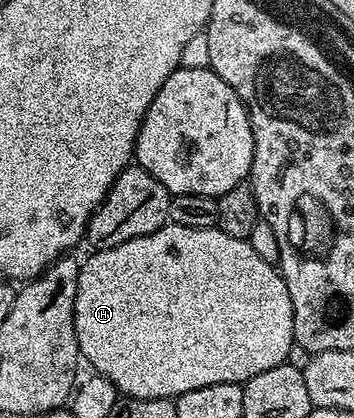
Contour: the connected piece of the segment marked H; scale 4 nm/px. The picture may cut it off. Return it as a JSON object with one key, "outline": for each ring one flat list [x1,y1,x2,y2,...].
{"outline":[[166,225,161,227,157,232,153,232,149,236,137,236,133,240,125,240,125,244,117,244,117,248,109,248,108,250,97,250,90,255,92,258,83,258,79,275,77,276,77,296,75,297,75,331,77,332,77,344,79,345,79,353,82,361,87,362,92,367,94,373,107,378,119,391,120,395,128,398,170,398,172,400,179,397,185,392,193,392,193,388,205,388,209,384,229,384,230,382,244,383,253,376,257,376,257,372,269,372,269,368,277,368,284,365,288,361,287,358,293,351,295,346,295,333,293,332,293,300,289,300,289,288,285,288,285,280,282,274,272,263,261,260,261,256,257,256,257,252,253,252,250,241,246,238,238,238,237,236,229,236,221,229,210,230,209,228,181,228,180,226]]}

